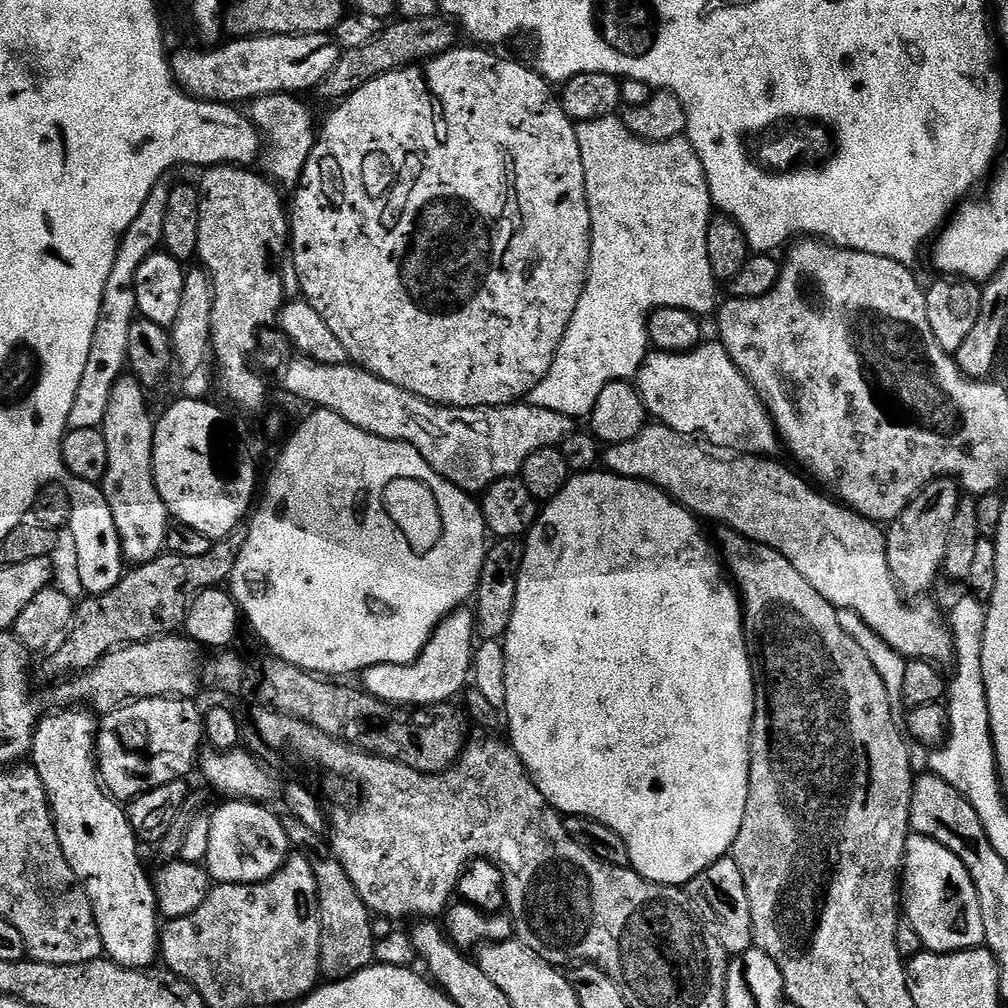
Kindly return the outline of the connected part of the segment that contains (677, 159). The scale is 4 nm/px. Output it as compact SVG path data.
M607 116L601 120L581 120L576 124L576 133L578 134L578 150L582 150L582 170L586 174L588 209L592 219L592 249L590 250L588 281L582 290L582 298L578 300L578 310L574 310L574 318L570 320L570 326L558 346L558 354L554 358L550 370L542 378L542 382L538 382L538 386L534 386L534 390L528 393L526 400L535 408L554 410L558 414L573 418L579 418L579 416L588 418L591 417L594 406L598 402L598 394L602 394L602 390L606 390L606 386L619 380L628 382L639 377L640 368L644 365L644 359L647 358L650 351L649 315L658 308L681 308L687 312L695 312L701 318L707 317L707 312L715 313L718 308L718 299L716 300L718 281L716 275L712 273L708 257L708 223L712 221L714 205L710 186L706 182L706 170L692 143L687 138L667 140L661 144L653 140L643 140L635 136L624 125L623 119L616 116Z

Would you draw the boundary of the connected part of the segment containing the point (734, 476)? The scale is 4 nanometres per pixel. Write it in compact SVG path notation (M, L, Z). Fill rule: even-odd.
M652 422L642 429L639 436L630 438L621 444L611 445L611 447L603 453L602 464L607 471L614 472L617 476L625 476L631 480L642 480L645 484L653 484L655 488L661 488L662 491L668 493L673 500L678 501L681 506L688 509L688 511L697 518L709 516L710 519L717 520L717 525L735 528L737 532L743 533L744 536L749 536L749 538L758 541L760 544L772 545L772 547L778 549L781 554L794 565L798 572L802 574L824 598L829 600L837 610L856 611L857 614L865 620L866 625L872 627L877 635L881 636L885 643L892 647L900 656L911 658L912 660L931 660L933 662L945 662L944 660L951 661L953 659L954 645L952 642L952 630L945 613L943 616L932 604L916 604L920 602L908 602L912 604L906 604L902 600L904 598L898 589L898 585L888 571L888 541L886 539L885 529L881 527L881 525L877 524L874 520L868 520L866 517L858 515L858 513L853 512L851 508L837 502L835 499L829 498L823 491L820 491L821 493L815 492L802 477L795 476L786 465L775 464L775 459L744 454L739 458L723 460L720 456L723 455L717 454L715 451L709 450L707 447L701 446L691 439L678 435L674 430L670 430L662 423Z

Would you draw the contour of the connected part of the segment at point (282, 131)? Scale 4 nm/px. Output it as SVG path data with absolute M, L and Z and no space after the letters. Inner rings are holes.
M279 92L269 96L260 96L250 104L252 108L250 119L262 137L259 167L263 175L284 190L295 189L304 177L304 167L314 150L318 135L318 120L316 124L311 110L300 100L303 99L299 95Z

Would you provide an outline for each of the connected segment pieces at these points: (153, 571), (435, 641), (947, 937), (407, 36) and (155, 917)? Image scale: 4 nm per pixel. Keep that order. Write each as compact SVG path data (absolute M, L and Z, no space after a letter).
M247 527L235 528L225 540L215 541L212 548L199 558L161 554L155 560L125 571L109 593L89 595L81 604L79 601L75 605L67 632L41 662L41 674L68 678L92 668L107 652L121 648L123 644L137 644L179 633L194 598L202 594L202 590L219 588L231 581L238 554L242 554L242 546L246 546L247 533Z
M468 606L457 608L445 616L444 621L432 631L422 654L413 664L379 664L365 668L362 673L363 691L397 706L446 704L455 701L469 687L472 657L476 655L477 643L475 611Z
M912 834L906 842L902 869L902 912L921 936L923 947L929 952L961 952L984 944L984 915L980 895L968 872L967 863L947 845L929 836Z
M443 15L434 18L397 19L389 23L380 33L380 37L370 42L370 46L358 46L341 51L338 66L334 66L334 70L320 83L318 95L324 100L339 102L354 94L366 82L382 74L398 72L402 68L410 68L414 64L424 63L425 60L438 58L451 48L457 47L456 32L458 36L457 25Z
M64 706L59 710L61 712L39 717L36 731L32 733L30 749L31 767L35 768L42 778L42 786L48 795L54 830L58 834L58 846L62 846L62 854L66 862L70 862L70 870L74 870L90 898L94 922L102 938L103 955L123 968L146 968L155 965L160 951L162 931L156 890L152 887L150 872L144 869L144 864L140 861L142 844L136 839L130 826L127 811L108 795L98 779L94 755L98 731L97 717L84 706Z

